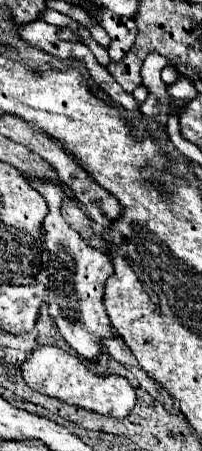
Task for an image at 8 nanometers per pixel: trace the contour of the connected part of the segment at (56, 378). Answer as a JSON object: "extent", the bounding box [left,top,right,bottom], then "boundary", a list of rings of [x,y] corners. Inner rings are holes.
{"extent":[20,345,136,419],"boundary":[[[44,345],[44,347],[34,349],[28,355],[28,359],[22,363],[20,369],[22,369],[22,377],[30,389],[44,393],[48,397],[54,397],[58,401],[70,403],[74,407],[82,407],[86,411],[94,411],[94,413],[108,415],[114,419],[124,419],[130,415],[130,411],[136,405],[136,391],[124,377],[118,377],[118,375],[98,377],[90,369],[86,369],[78,357],[66,353],[58,347]]]}

